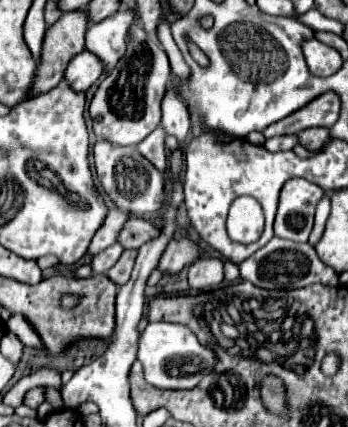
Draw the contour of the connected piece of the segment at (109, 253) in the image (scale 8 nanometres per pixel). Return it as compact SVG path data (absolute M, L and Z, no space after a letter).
M114 243L114 245L110 245L110 247L106 247L104 251L100 251L98 255L94 255L92 257L92 273L106 273L116 261L118 261L118 257L122 255L122 245L118 245L118 243Z

